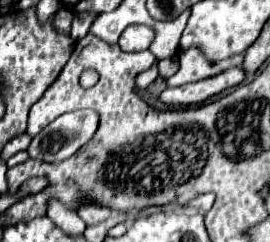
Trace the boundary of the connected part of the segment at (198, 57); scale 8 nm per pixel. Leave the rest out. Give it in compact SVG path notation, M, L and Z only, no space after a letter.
M190 47L190 49L180 51L178 58L180 62L179 70L175 75L168 78L167 87L186 85L186 83L192 83L192 81L200 81L200 79L218 75L230 67L240 67L244 61L244 54L235 55L212 66L210 61L202 55L202 51L198 51L196 47Z

